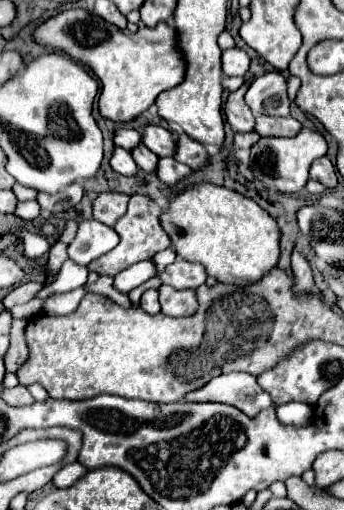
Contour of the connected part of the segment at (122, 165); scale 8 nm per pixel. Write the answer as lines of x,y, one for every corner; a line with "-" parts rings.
115,146
115,152
113,152
113,158
111,158
111,168
123,176
133,176
139,168
137,164
133,162
131,158
131,152
129,150
123,150
119,146

